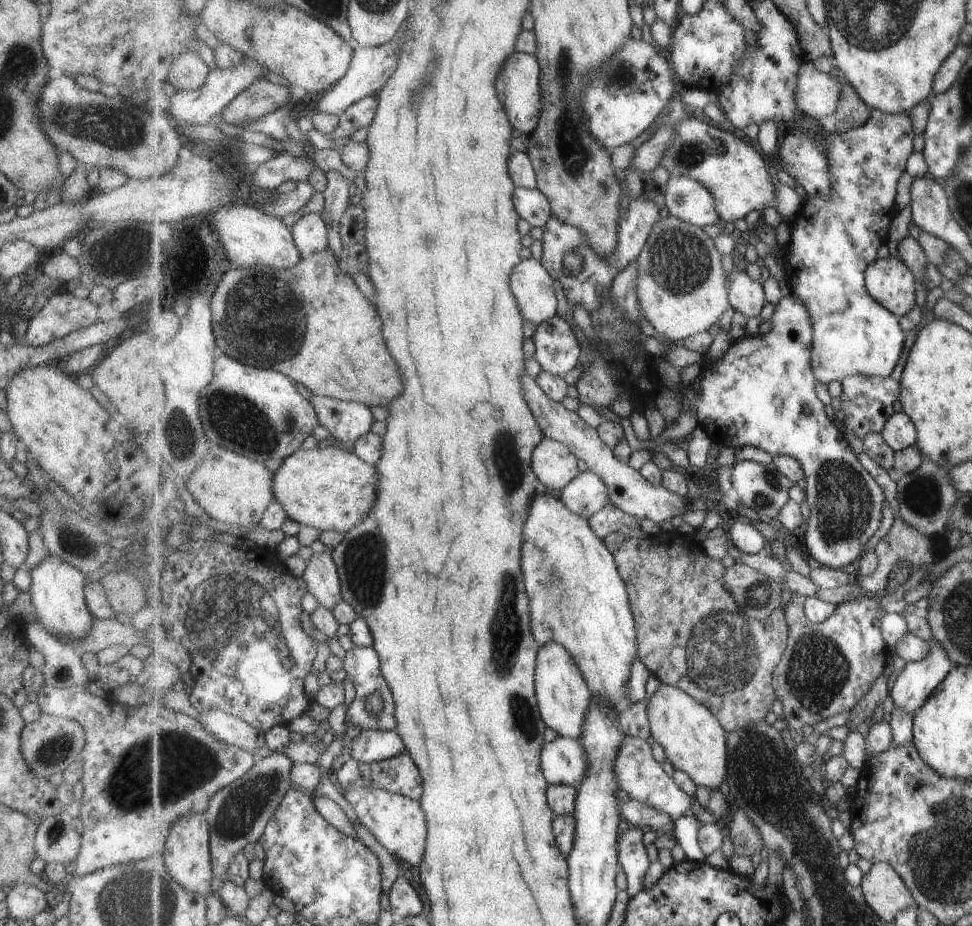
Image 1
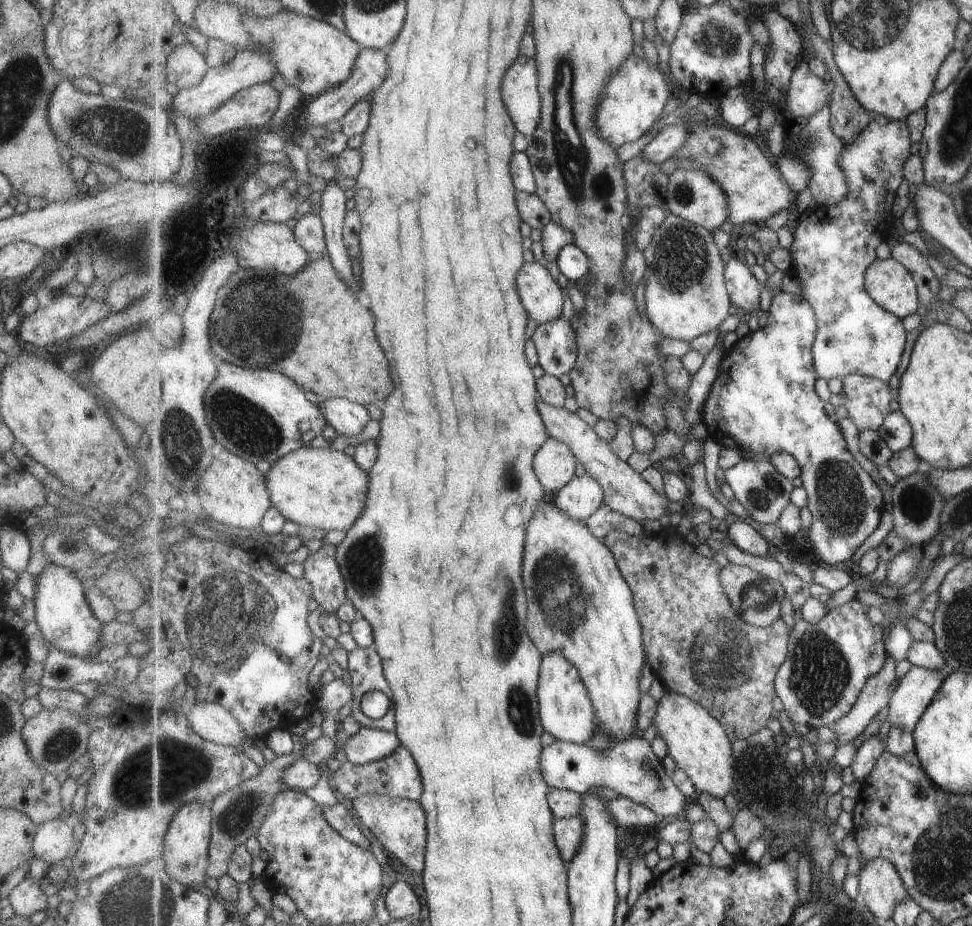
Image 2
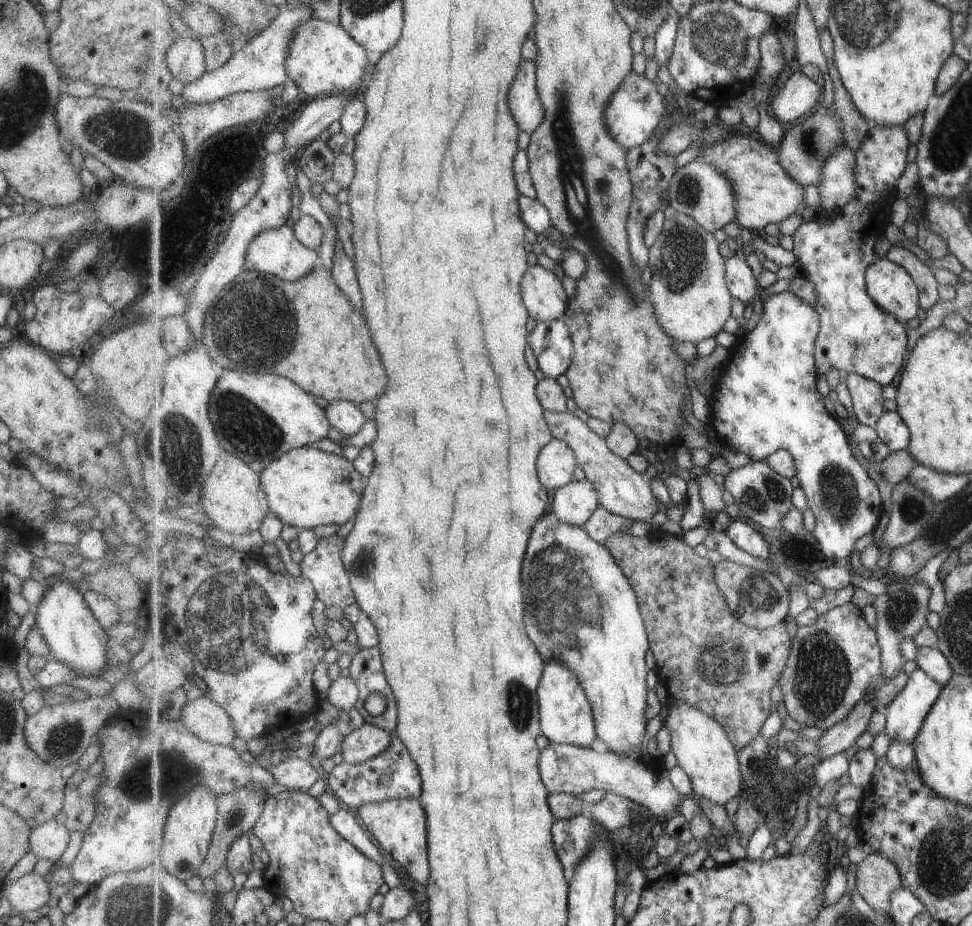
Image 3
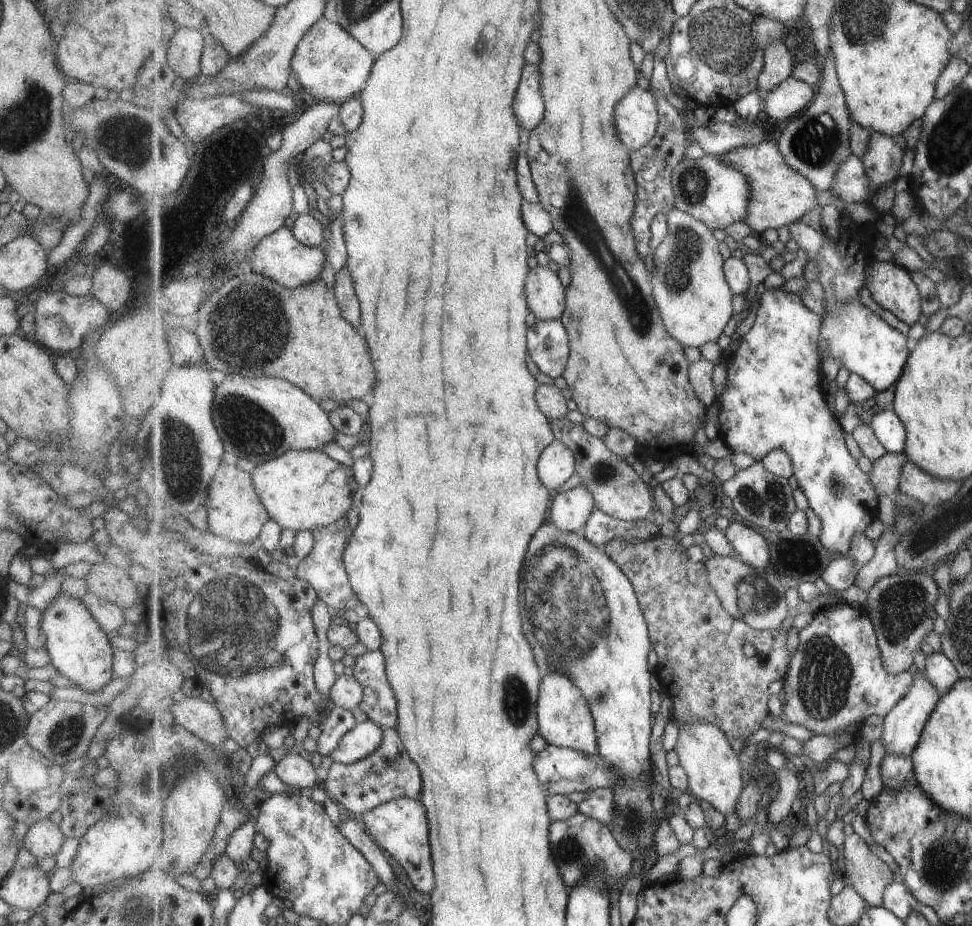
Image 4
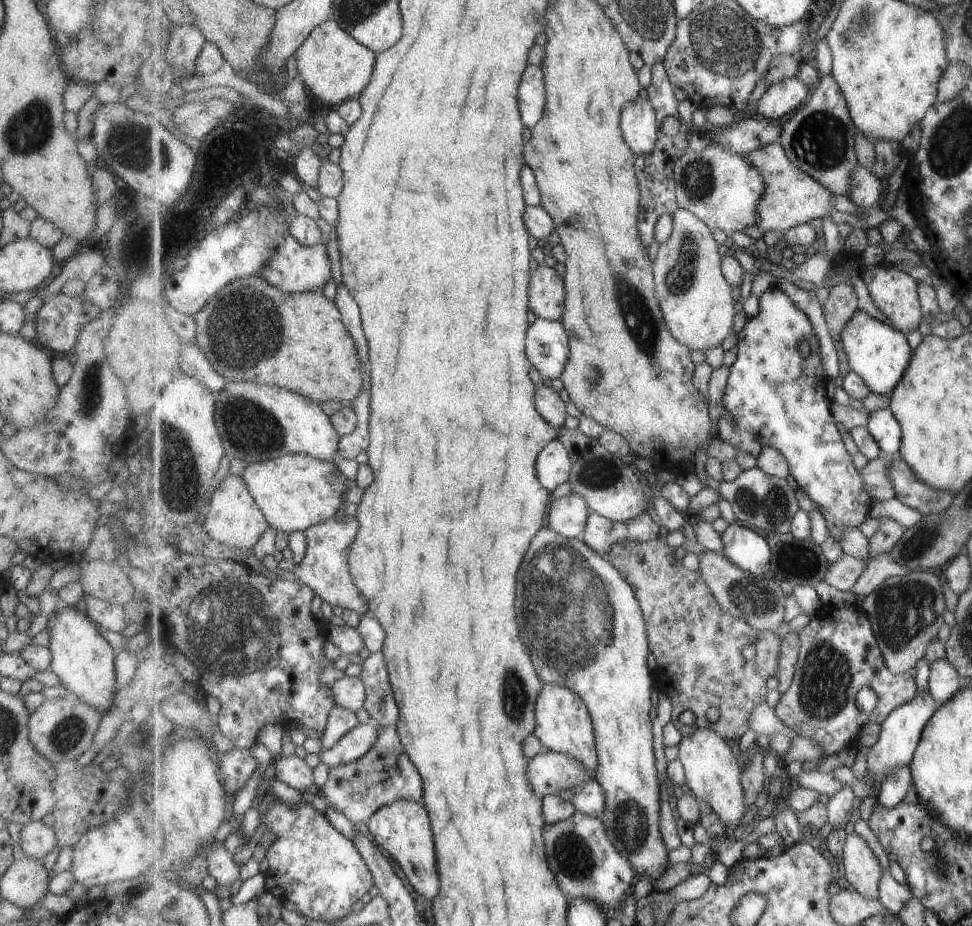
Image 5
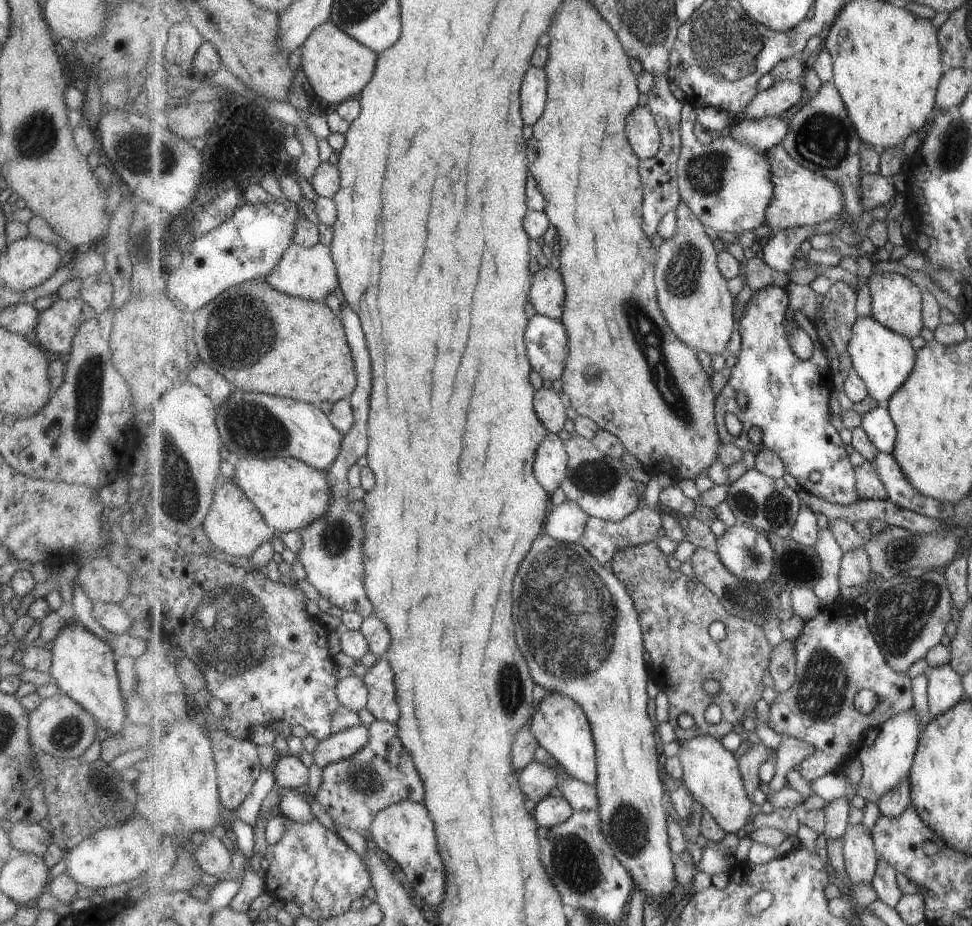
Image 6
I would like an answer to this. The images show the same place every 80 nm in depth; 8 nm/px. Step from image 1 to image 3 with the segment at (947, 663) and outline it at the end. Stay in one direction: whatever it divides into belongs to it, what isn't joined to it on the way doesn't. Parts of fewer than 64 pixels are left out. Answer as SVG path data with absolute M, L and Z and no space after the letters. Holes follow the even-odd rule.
M917 668L910 676L908 686L884 713L885 730L890 740L913 745L931 708L939 701L942 684L935 682L921 668Z

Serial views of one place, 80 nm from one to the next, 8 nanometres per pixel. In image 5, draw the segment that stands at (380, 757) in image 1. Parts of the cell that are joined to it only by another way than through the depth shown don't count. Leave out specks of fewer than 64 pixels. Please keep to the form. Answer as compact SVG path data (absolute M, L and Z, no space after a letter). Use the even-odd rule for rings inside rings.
M375 722L359 723L359 726L343 735L330 749L321 750L318 756L329 768L355 762L371 750L378 741L378 734L378 724Z

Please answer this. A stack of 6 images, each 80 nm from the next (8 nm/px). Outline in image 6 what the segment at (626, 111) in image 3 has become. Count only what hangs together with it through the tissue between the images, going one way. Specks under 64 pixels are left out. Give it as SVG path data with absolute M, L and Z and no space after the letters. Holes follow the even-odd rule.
M649 104L638 106L627 119L626 131L633 150L640 159L648 159L659 152L662 131Z

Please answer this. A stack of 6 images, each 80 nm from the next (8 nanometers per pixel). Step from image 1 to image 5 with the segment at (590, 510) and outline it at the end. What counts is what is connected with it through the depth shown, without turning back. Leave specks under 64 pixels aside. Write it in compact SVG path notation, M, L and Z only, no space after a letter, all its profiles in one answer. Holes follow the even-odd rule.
M569 493L553 499L547 516L547 526L567 538L581 538L585 532L590 508L587 499L579 493Z

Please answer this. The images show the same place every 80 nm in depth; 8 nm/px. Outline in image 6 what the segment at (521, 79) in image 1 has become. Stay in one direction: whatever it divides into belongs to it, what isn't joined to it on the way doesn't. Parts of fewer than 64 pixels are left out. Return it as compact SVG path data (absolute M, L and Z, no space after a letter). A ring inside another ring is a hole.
M531 66L531 70L527 72L527 78L523 82L521 98L523 98L525 124L533 126L543 116L545 102L547 102L547 74L543 68Z

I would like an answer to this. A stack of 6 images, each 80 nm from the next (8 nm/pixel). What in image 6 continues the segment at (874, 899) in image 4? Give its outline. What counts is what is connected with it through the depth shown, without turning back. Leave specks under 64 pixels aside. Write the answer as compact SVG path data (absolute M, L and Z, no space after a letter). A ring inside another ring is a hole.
M859 823L849 825L844 838L844 857L850 880L869 885L877 870L878 852L871 831Z

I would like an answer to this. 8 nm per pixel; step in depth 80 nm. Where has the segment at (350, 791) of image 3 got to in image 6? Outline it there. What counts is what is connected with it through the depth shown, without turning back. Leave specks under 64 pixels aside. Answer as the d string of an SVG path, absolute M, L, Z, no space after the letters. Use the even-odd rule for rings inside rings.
M376 719L370 725L370 741L353 756L324 767L322 778L319 791L312 799L317 800L323 806L335 824L345 825L368 837L375 817L384 808L401 801L423 803L425 800L425 784L423 784L422 774L418 771L414 758L402 743L398 723L381 719Z

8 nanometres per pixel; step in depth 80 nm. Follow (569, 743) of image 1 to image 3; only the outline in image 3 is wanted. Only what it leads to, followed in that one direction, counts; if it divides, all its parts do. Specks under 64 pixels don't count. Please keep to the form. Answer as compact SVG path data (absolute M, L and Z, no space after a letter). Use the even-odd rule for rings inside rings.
M550 743L542 750L539 768L543 783L550 793L579 796L589 790L603 789L645 806L656 817L657 825L667 820L667 816L677 810L684 798L671 782L669 771L658 758L651 756L648 748L645 748L641 756L633 756L609 751L600 754L593 748Z

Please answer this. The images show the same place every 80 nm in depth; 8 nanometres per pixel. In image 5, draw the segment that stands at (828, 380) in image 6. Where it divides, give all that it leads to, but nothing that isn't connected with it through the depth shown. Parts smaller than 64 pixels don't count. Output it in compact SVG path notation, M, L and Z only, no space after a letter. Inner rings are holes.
M773 286L759 297L758 314L748 318L737 336L737 357L730 366L730 377L723 399L725 411L730 412L733 420L719 420L718 437L736 446L739 452L751 454L755 459L758 459L766 448L780 450L787 457L791 475L796 479L799 488L818 504L818 510L828 522L831 536L841 542L844 531L848 528L859 528L867 520L875 499L867 492L863 475L855 468L853 455L845 448L841 430L837 430L832 402L827 395L831 381L822 361L819 335L814 322L806 311L793 302L786 291ZM803 339L811 343L809 356L801 352Z

